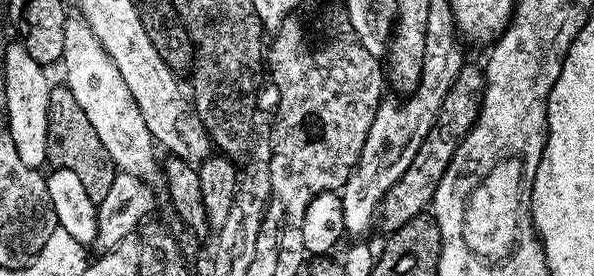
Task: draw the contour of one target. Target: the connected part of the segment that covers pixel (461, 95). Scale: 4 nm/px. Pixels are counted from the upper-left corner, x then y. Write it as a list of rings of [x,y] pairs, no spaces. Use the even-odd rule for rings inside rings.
[[[470,61],[463,62],[460,73],[456,73],[456,81],[448,89],[448,97],[444,97],[444,105],[440,105],[440,113],[436,113],[436,125],[424,137],[424,145],[416,152],[416,158],[412,165],[404,169],[404,177],[392,185],[392,189],[386,191],[382,198],[380,208],[380,227],[386,233],[399,231],[412,217],[423,214],[433,204],[436,185],[440,185],[440,177],[448,169],[456,149],[460,149],[460,141],[464,141],[467,133],[474,128],[476,117],[482,108],[482,98],[485,93],[485,73],[481,66],[478,67]]]

